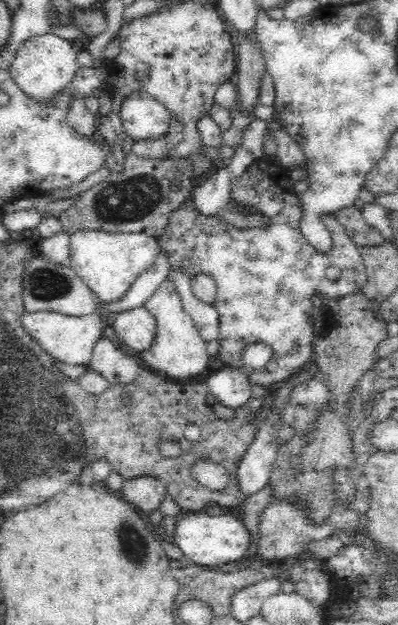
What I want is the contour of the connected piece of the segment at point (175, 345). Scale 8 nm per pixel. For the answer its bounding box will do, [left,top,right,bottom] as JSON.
[141,281,215,381]

